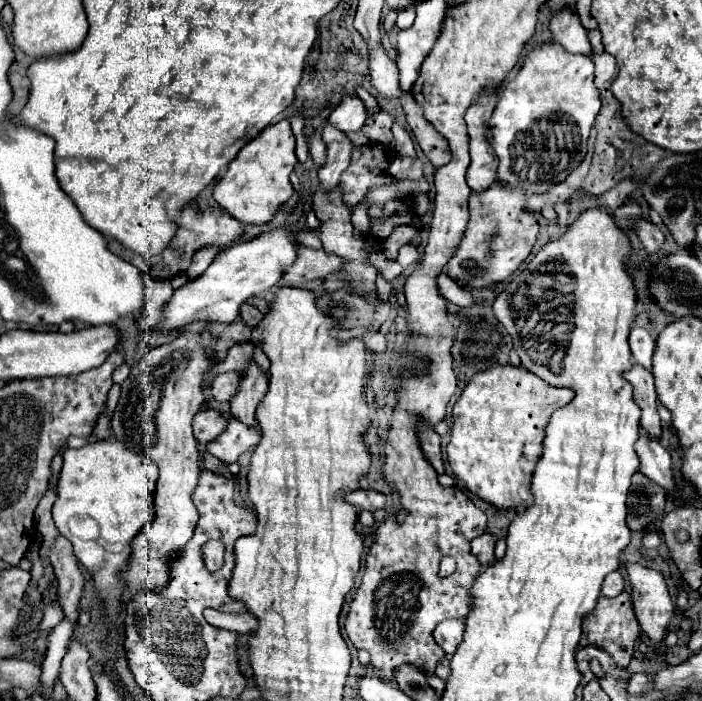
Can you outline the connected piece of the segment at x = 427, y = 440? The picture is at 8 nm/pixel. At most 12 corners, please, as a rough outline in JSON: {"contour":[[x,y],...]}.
{"contour":[[420,425],[420,443],[436,473],[444,473],[440,437]]}

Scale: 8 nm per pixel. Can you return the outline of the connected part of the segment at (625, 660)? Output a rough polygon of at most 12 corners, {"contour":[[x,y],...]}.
{"contour":[[598,597],[578,648],[596,645],[628,665],[640,627],[632,597]]}

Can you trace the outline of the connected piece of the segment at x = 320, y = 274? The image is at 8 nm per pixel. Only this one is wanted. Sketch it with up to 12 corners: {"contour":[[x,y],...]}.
{"contour":[[300,243],[284,269],[290,285],[324,279],[340,271],[340,259]]}

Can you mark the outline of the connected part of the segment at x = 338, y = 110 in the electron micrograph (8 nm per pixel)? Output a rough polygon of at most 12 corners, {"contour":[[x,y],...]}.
{"contour":[[342,97],[328,115],[340,131],[360,131],[366,121],[362,99]]}

